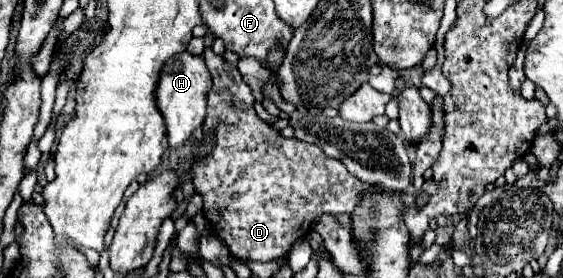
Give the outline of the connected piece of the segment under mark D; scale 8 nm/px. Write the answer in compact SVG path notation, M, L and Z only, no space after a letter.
M211 46L205 48L203 58L213 76L213 88L209 92L209 106L203 132L215 128L217 140L215 150L209 156L201 156L193 162L193 186L197 192L203 194L205 218L213 224L217 236L225 242L233 256L243 260L271 262L275 258L285 256L293 242L307 236L307 232L313 226L313 220L323 212L349 214L357 198L361 198L361 194L369 190L369 186L351 176L341 162L329 158L319 146L309 146L305 142L297 142L295 138L281 138L281 134L271 124L263 122L255 114L253 92L243 82L237 66L229 64L223 56L217 56L211 50Z

